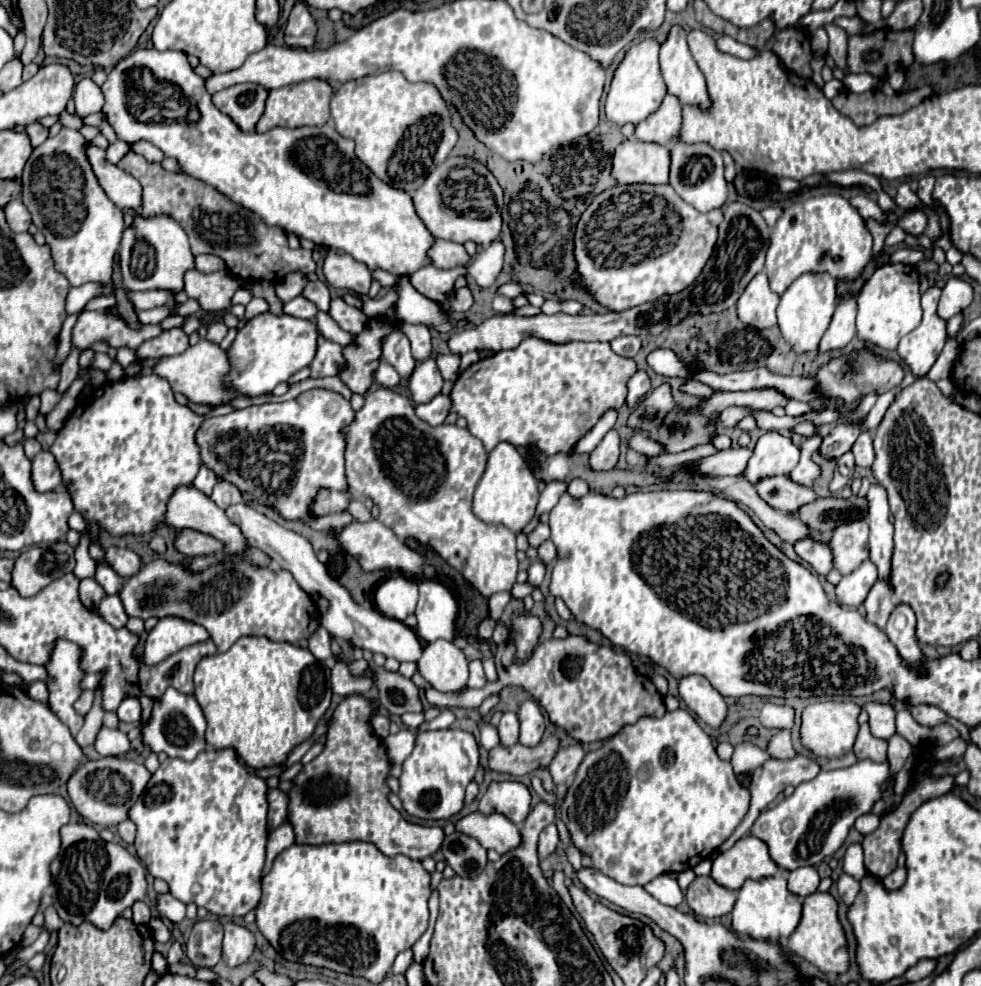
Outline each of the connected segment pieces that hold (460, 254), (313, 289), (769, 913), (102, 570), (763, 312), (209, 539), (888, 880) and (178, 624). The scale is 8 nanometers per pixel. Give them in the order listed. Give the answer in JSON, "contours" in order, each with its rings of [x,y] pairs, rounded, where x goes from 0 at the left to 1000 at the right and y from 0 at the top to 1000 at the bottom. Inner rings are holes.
{"contours":[[[[442,243],[440,252],[436,254],[436,262],[444,272],[465,272],[475,270],[479,266],[479,260],[475,258],[473,249],[457,243]]],[[[322,284],[322,286],[314,286],[310,296],[308,296],[314,304],[318,304],[328,316],[334,316],[334,306],[336,306],[336,294],[330,286]]],[[[795,886],[760,892],[752,903],[752,911],[746,921],[746,943],[769,953],[799,953],[811,941],[811,935],[815,935],[815,919],[818,911],[801,901],[801,890]]],[[[100,574],[98,576],[98,590],[106,596],[108,602],[120,602],[124,596],[124,584],[120,584],[114,576],[110,574]]],[[[775,276],[765,284],[752,302],[752,323],[756,327],[762,327],[762,331],[771,331],[773,335],[785,333],[791,329],[793,306],[795,300],[785,294],[781,278]]],[[[188,538],[179,546],[179,556],[190,564],[200,564],[200,562],[220,562],[228,556],[228,552],[218,544],[200,538]]],[[[919,878],[919,880],[913,880],[911,884],[907,884],[899,895],[901,895],[901,899],[905,903],[913,903],[913,901],[917,901],[922,897],[922,892],[924,892],[924,880]]],[[[167,625],[151,643],[147,667],[155,675],[165,671],[177,661],[202,651],[208,651],[212,647],[214,643],[204,633],[186,629],[181,625]]]]}

